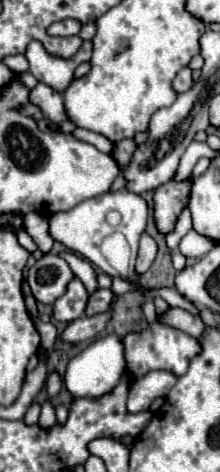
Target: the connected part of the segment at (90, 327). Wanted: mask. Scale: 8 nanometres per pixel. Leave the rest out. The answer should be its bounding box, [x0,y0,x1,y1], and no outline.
[60,313,110,343]

